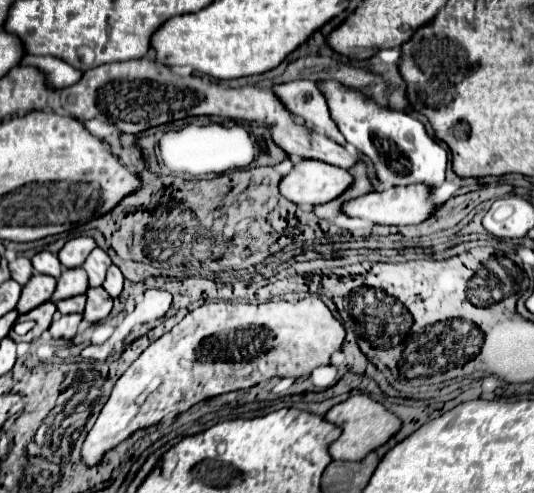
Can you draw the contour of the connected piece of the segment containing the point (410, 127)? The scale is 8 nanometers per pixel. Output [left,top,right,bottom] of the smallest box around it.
[318,81,448,187]

